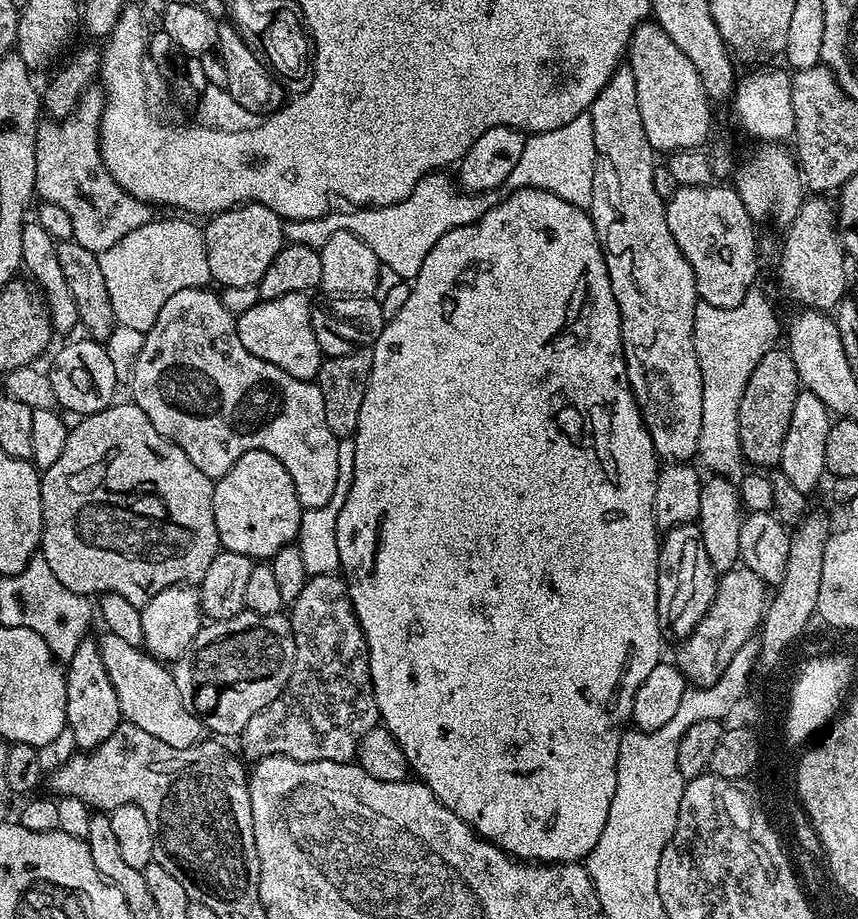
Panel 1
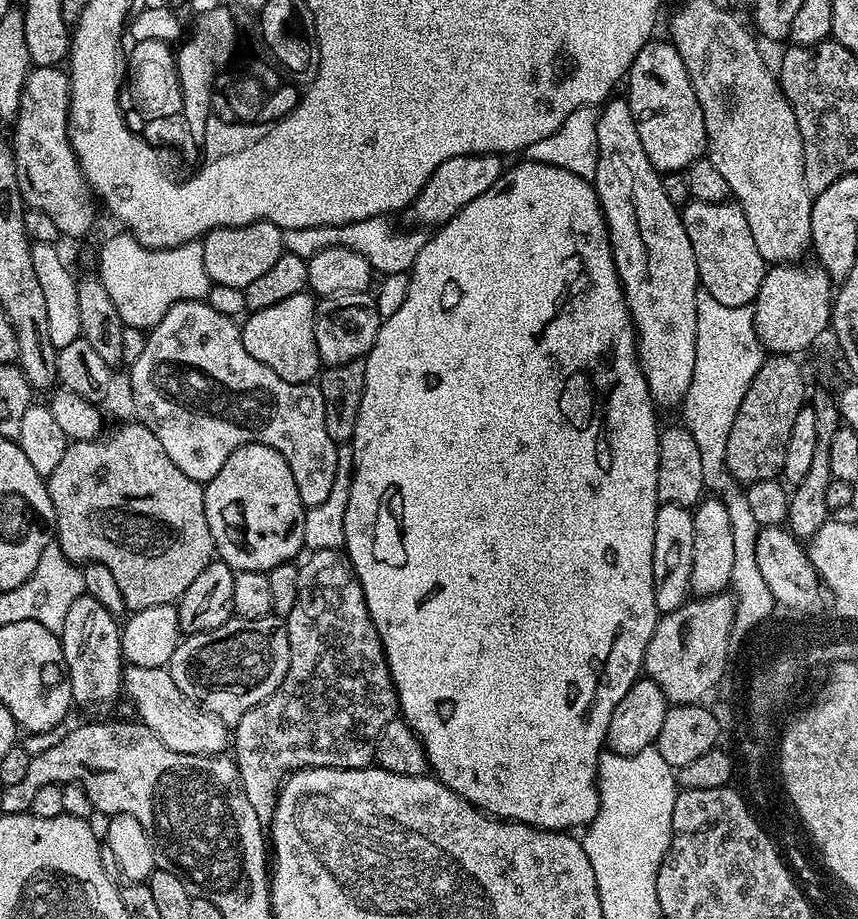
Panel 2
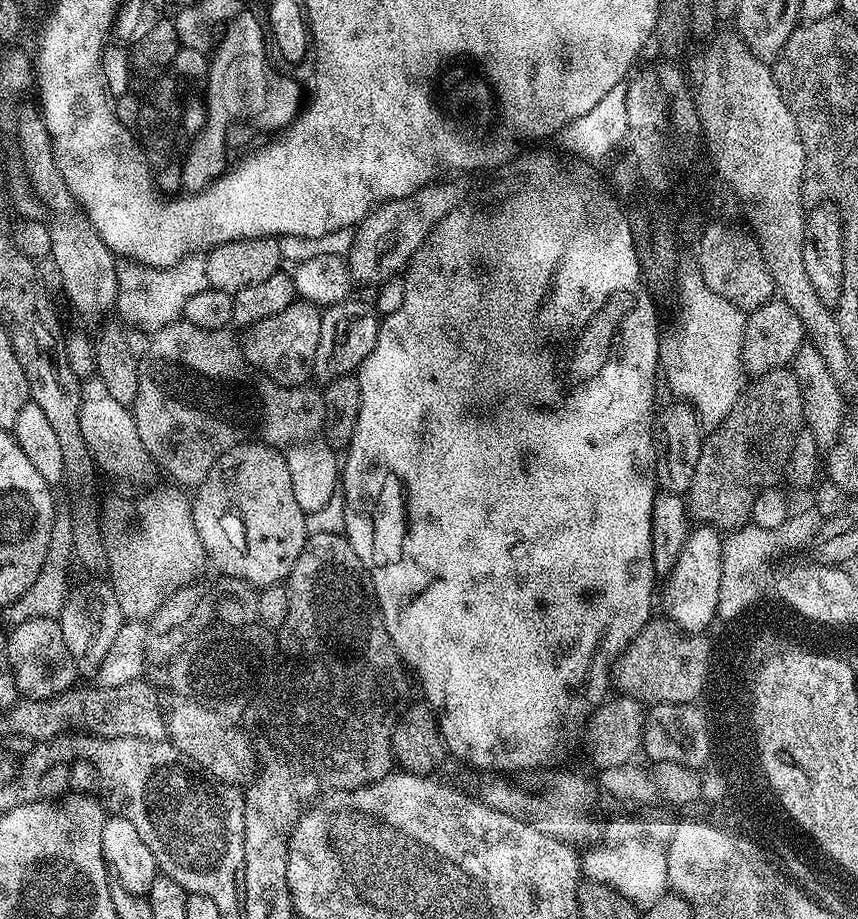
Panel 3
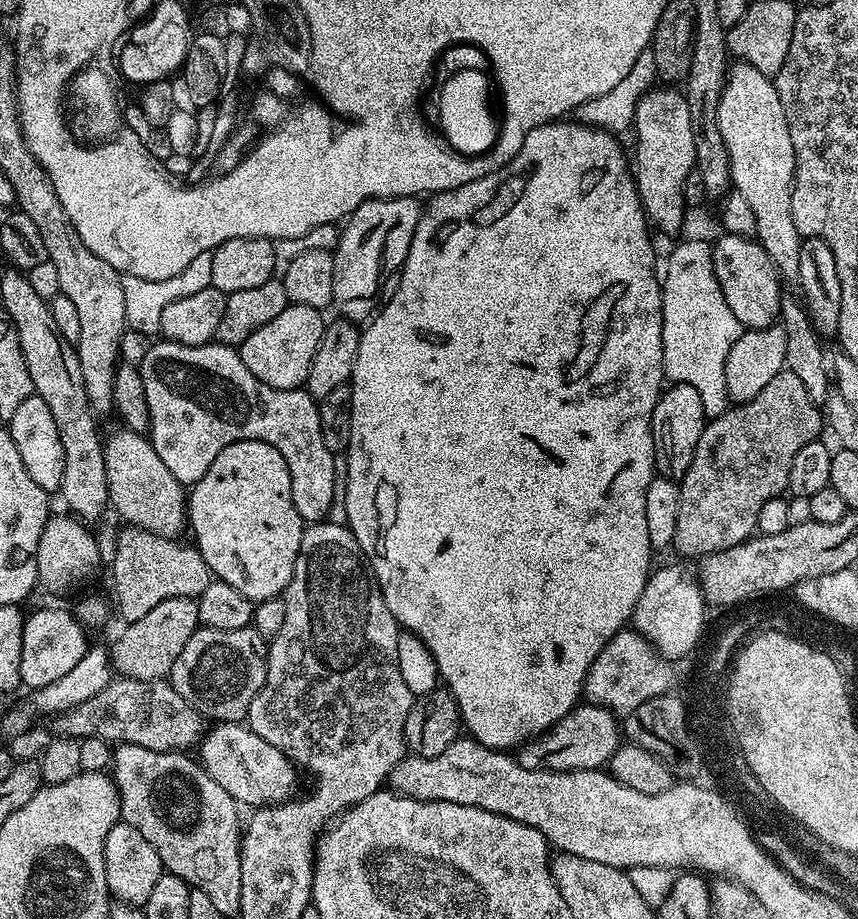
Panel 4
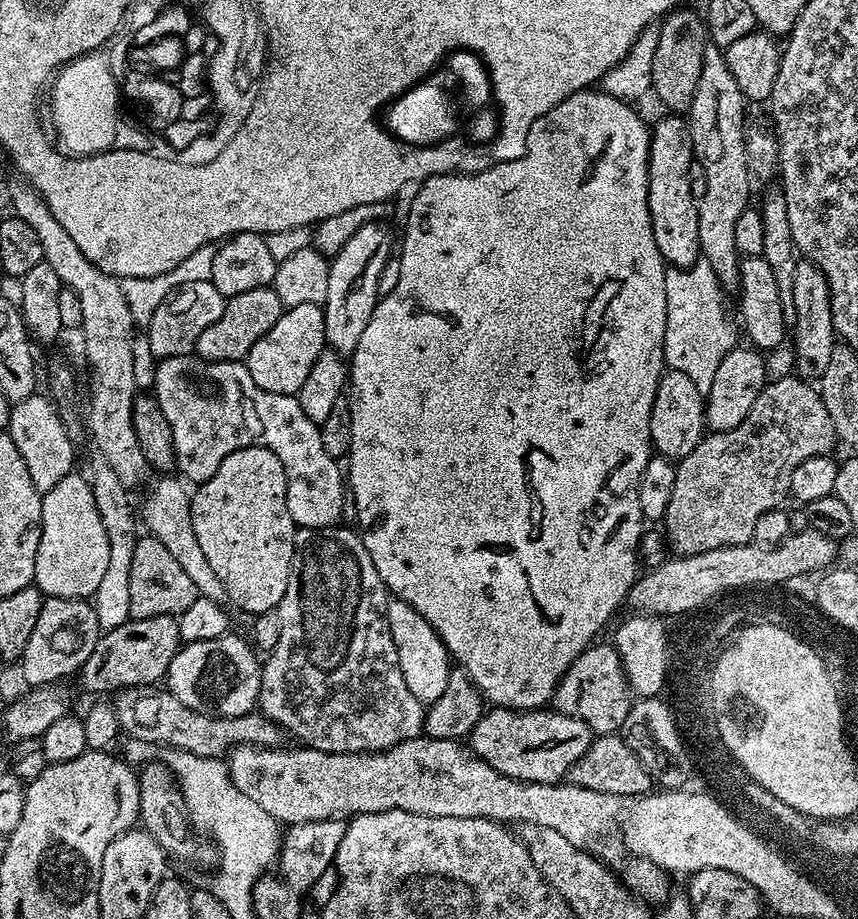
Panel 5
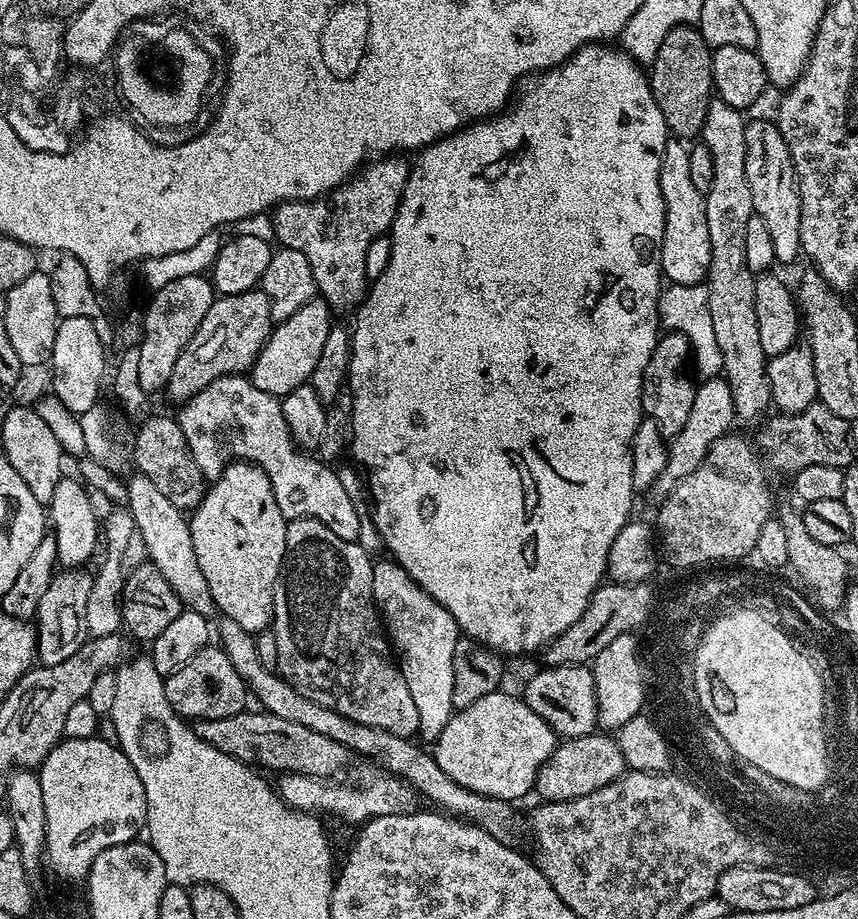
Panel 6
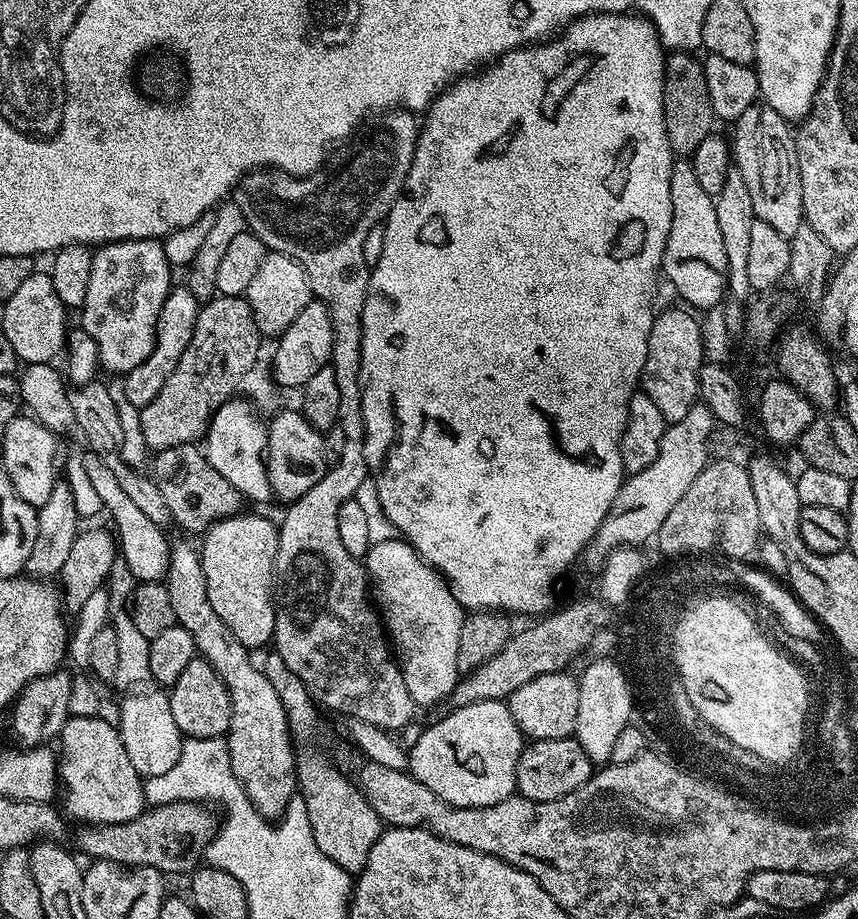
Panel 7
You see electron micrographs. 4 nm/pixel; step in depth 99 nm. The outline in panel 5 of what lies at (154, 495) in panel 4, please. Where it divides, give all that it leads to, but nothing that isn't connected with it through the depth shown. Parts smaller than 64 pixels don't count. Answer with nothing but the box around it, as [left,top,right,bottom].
[143,474,225,602]

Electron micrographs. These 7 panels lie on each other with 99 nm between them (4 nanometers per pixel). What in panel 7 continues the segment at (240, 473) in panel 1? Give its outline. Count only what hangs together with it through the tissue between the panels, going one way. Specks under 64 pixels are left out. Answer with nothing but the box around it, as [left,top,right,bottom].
[198,511,278,650]

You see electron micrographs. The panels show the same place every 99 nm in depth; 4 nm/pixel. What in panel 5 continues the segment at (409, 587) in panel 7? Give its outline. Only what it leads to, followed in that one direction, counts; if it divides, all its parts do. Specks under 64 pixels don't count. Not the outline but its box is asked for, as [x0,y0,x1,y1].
[388,598,450,706]

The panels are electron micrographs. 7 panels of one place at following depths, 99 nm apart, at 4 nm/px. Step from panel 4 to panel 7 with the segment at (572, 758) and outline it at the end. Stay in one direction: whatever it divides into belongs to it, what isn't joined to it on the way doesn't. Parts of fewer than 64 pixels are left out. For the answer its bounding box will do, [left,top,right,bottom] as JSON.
[406,700,526,808]

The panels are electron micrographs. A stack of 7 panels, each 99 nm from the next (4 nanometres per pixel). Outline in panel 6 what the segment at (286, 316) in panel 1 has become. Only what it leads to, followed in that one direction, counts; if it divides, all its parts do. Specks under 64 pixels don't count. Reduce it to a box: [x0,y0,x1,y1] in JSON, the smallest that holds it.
[250,298,334,398]

